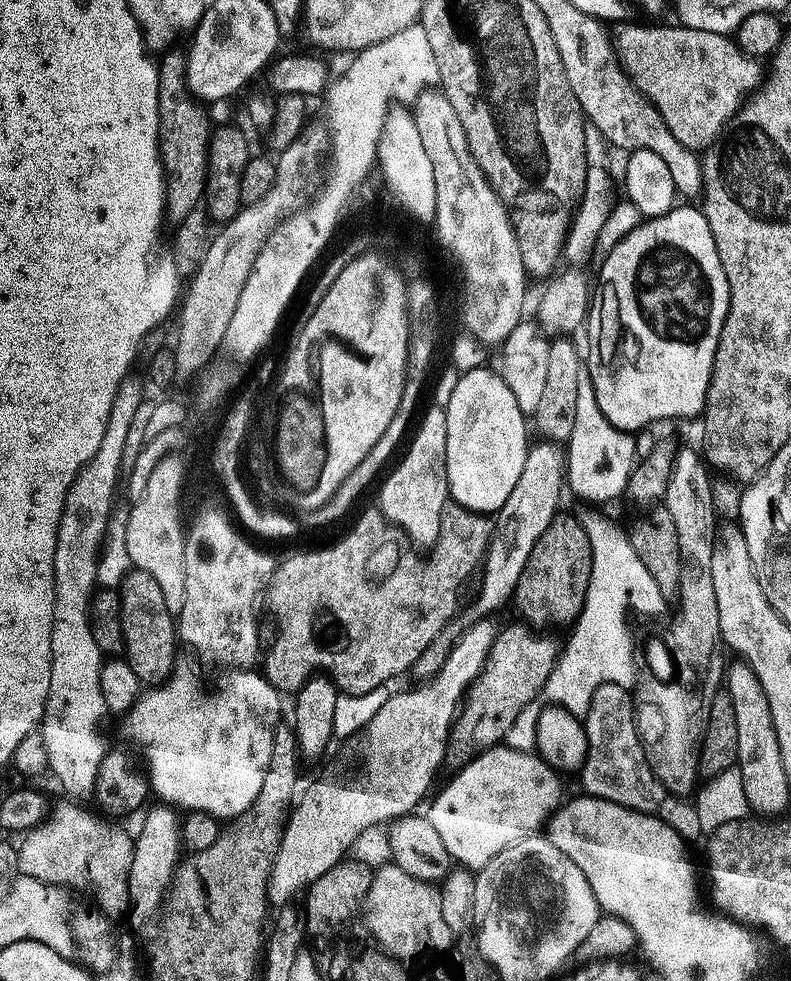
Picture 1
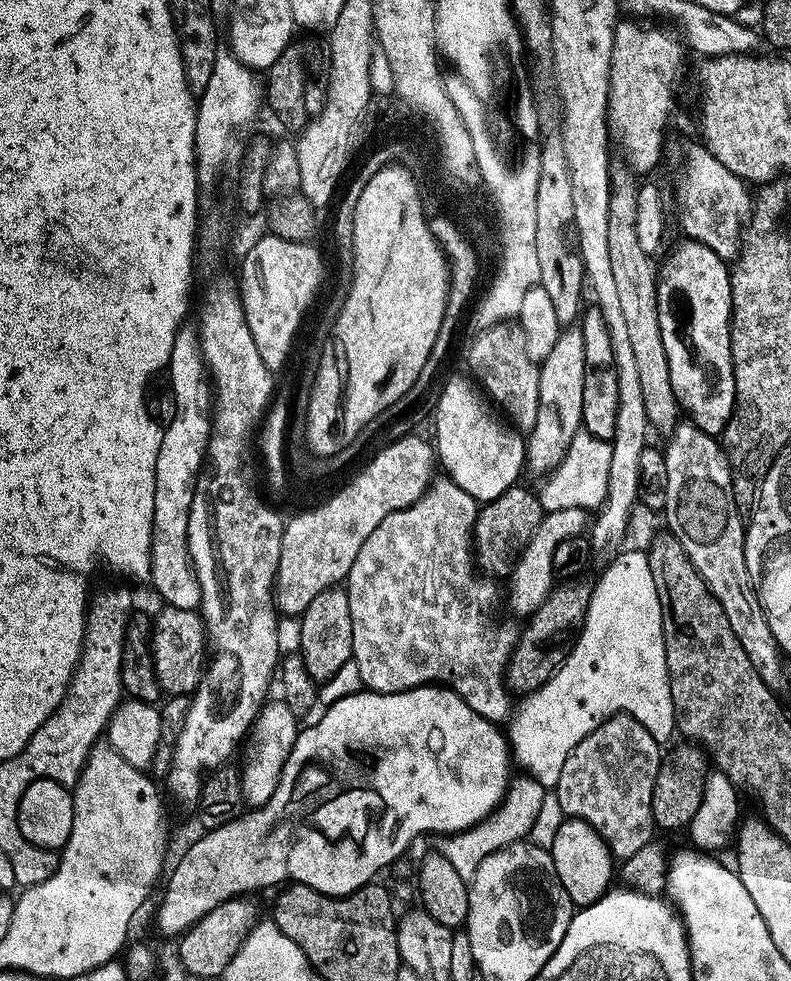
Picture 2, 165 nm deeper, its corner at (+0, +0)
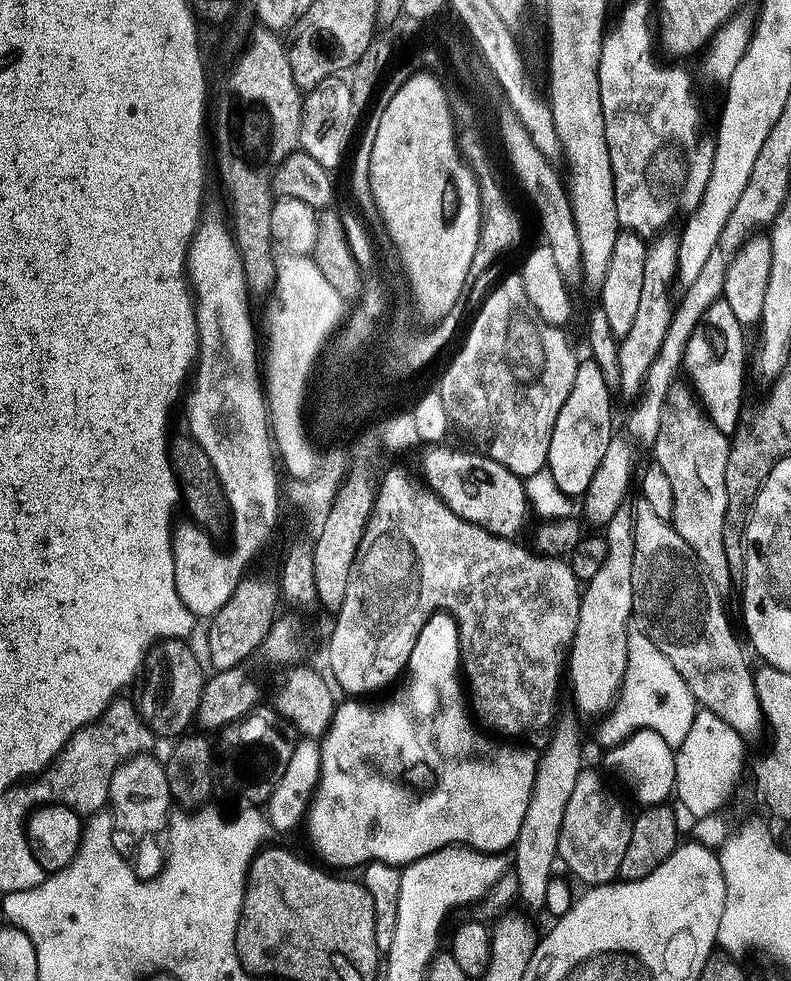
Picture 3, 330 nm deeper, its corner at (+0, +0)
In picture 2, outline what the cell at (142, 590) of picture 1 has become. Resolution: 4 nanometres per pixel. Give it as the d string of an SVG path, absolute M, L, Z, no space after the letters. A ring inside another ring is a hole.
M169 606L161 607L152 630L152 657L161 693L169 697L189 696L201 687L206 675L206 629L199 611L187 612Z

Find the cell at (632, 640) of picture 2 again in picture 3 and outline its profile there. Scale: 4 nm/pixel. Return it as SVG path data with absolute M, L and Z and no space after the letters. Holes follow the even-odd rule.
M633 635L628 642L628 669L620 698L607 719L601 723L605 723L600 728L600 740L605 744L605 749L617 748L635 732L654 730L654 734L662 734L662 738L666 738L666 742L670 742L670 746L677 750L686 742L697 713L694 694L682 680L682 675L674 670L669 658L654 646L648 636Z

